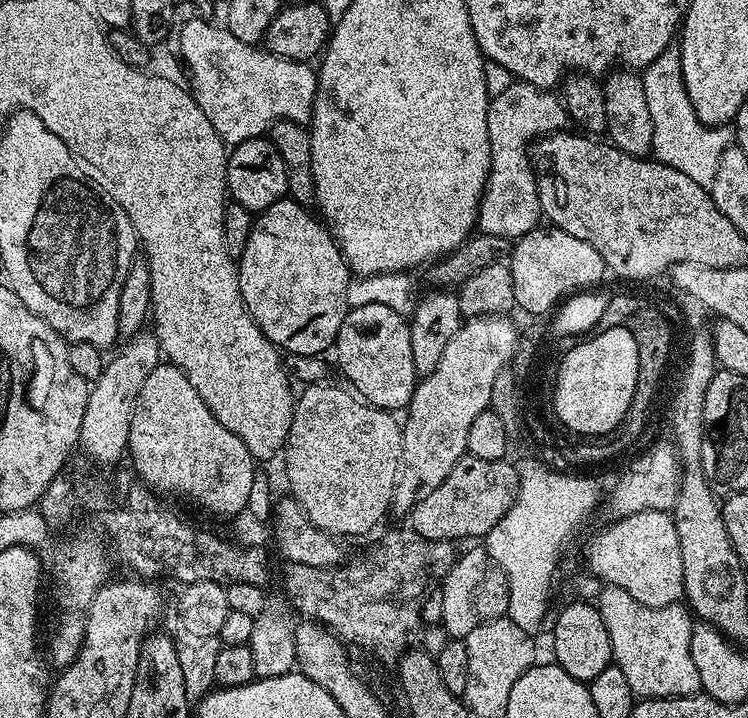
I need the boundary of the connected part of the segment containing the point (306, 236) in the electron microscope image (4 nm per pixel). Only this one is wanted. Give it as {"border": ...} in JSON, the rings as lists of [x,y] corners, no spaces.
{"border":[[[285,198],[271,204],[265,212],[261,212],[255,217],[252,233],[246,242],[246,250],[240,255],[238,261],[240,289],[246,310],[254,318],[254,322],[262,330],[262,334],[266,334],[266,338],[271,344],[275,344],[277,348],[293,356],[320,356],[324,354],[327,348],[329,351],[336,343],[336,335],[338,330],[342,330],[344,316],[348,313],[350,307],[350,301],[348,301],[348,276],[350,277],[348,263],[344,261],[344,255],[340,252],[339,244],[332,239],[332,233],[315,215],[312,217],[308,211],[309,209],[305,205],[291,198]]]}

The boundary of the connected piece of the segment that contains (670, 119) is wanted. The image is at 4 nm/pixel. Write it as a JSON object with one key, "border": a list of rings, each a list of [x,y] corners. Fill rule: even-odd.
{"border":[[[669,46],[662,50],[652,62],[643,68],[642,75],[646,90],[646,106],[652,108],[650,110],[651,155],[674,170],[682,170],[682,174],[698,182],[698,186],[711,189],[714,182],[714,170],[718,170],[718,158],[730,146],[730,136],[723,127],[711,128],[703,124],[696,111],[691,108],[692,103],[682,78],[679,47]]]}

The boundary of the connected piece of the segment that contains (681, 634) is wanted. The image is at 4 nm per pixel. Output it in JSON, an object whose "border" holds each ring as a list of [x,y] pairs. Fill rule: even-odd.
{"border":[[[604,586],[600,589],[598,607],[602,622],[610,634],[612,659],[615,667],[626,674],[633,697],[650,700],[671,700],[694,696],[701,691],[698,669],[691,657],[693,619],[683,603],[655,608],[646,606],[621,588]]]}

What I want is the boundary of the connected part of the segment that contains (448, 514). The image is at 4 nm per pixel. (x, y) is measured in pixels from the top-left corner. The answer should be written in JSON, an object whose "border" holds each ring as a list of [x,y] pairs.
{"border":[[[465,454],[454,466],[454,470],[450,470],[450,474],[446,474],[442,486],[437,486],[427,498],[422,498],[422,502],[418,502],[418,506],[412,508],[411,528],[422,538],[437,542],[457,542],[456,540],[464,540],[467,536],[487,537],[488,532],[494,530],[494,526],[498,526],[498,522],[506,514],[506,510],[510,510],[510,506],[514,506],[520,489],[520,473],[517,465],[508,463],[507,459],[483,460]]]}

